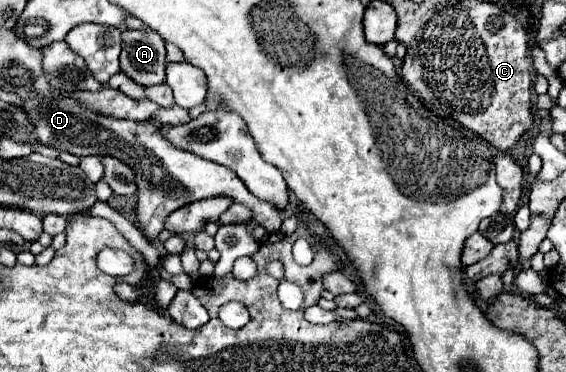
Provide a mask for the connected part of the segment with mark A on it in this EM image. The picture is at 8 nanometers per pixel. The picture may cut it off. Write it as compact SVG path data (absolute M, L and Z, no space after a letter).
M125 30L121 70L141 86L165 82L165 40L155 30Z

